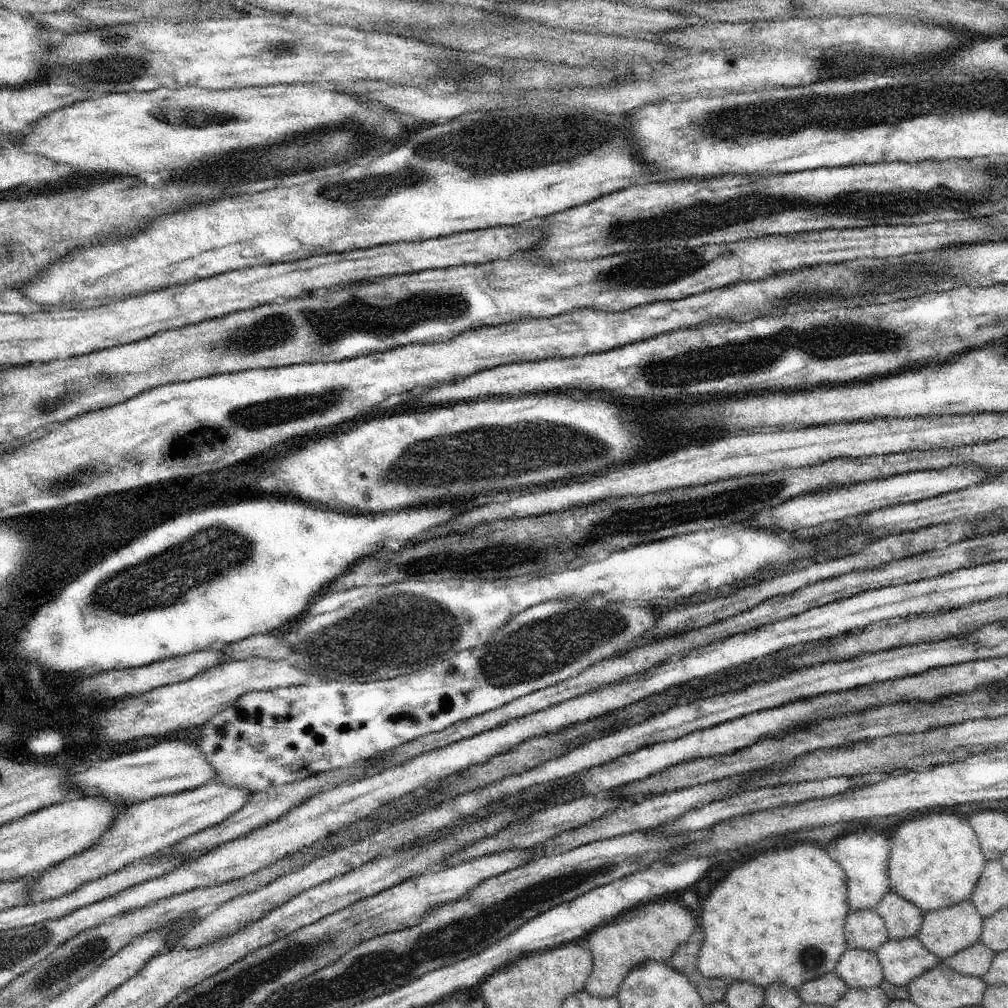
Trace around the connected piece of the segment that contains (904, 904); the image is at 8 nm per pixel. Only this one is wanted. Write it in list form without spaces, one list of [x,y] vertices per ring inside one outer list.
[[[891,891],[883,896],[874,912],[882,917],[888,930],[888,938],[894,941],[917,936],[924,914],[918,906]]]

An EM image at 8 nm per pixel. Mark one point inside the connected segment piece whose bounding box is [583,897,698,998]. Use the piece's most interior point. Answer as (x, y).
(652, 931)

